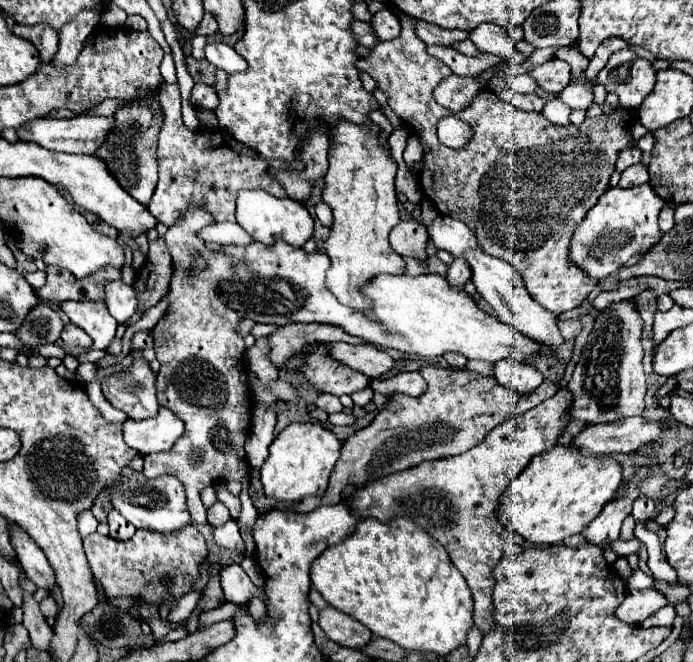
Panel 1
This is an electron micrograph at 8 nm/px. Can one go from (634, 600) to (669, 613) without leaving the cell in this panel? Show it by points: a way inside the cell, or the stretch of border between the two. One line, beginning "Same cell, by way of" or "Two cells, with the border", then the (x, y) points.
Two cells, with the border (642, 624), (645, 619), (648, 619), (668, 604)

